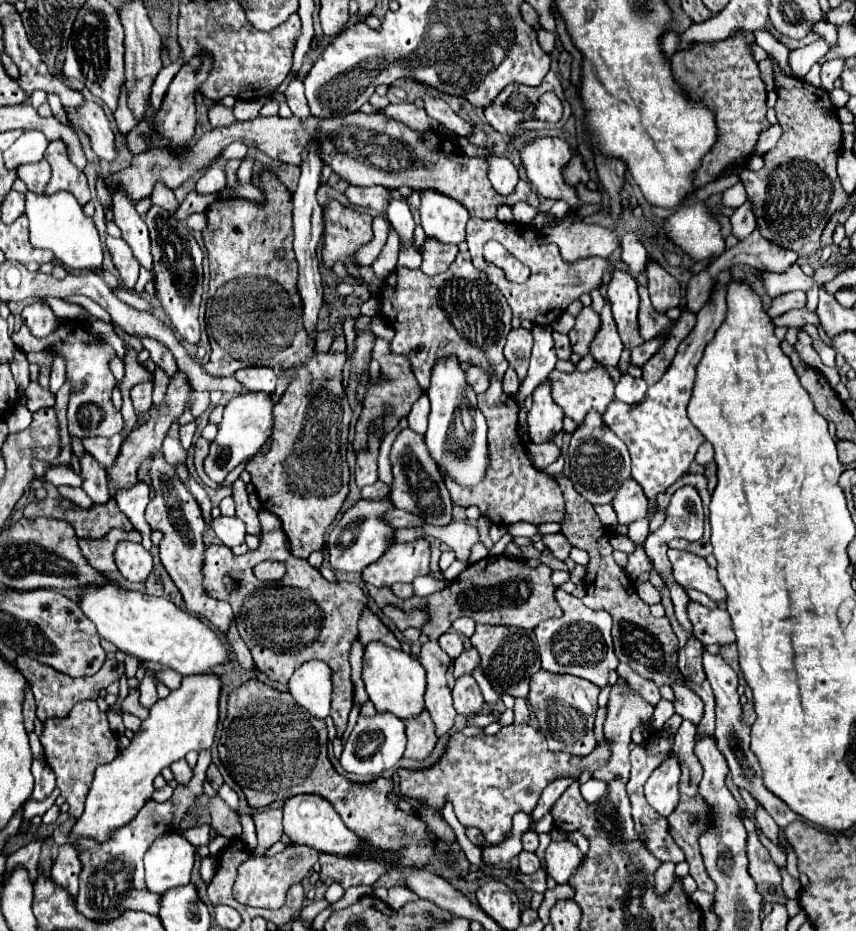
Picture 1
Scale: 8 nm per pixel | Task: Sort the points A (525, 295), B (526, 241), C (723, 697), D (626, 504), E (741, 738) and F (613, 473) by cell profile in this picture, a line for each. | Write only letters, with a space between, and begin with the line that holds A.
A B
C E
D
F

